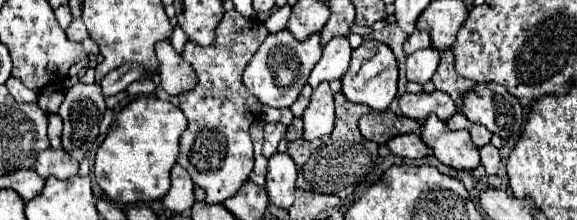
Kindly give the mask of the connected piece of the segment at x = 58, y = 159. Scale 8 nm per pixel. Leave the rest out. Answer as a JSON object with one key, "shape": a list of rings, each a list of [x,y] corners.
{"shape":[[[47,148],[47,150],[39,152],[37,162],[35,162],[35,170],[43,178],[55,176],[59,180],[67,180],[78,174],[79,164],[75,160],[71,160],[63,150]]]}

